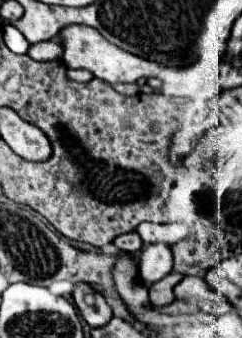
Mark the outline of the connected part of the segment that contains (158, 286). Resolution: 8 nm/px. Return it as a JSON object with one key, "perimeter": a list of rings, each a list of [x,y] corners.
{"perimeter":[[[170,273],[170,275],[166,275],[164,279],[160,279],[160,281],[156,281],[154,285],[150,285],[150,303],[152,303],[154,307],[166,307],[166,305],[170,305],[170,303],[176,299],[174,293],[172,293],[172,289],[174,289],[174,285],[176,285],[180,279],[182,279],[182,275]]]}

